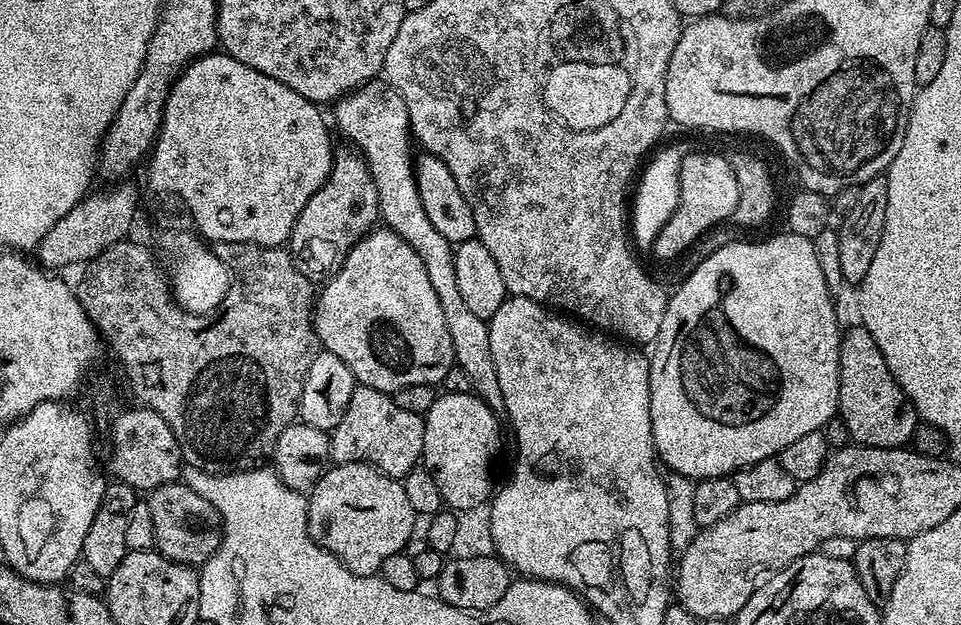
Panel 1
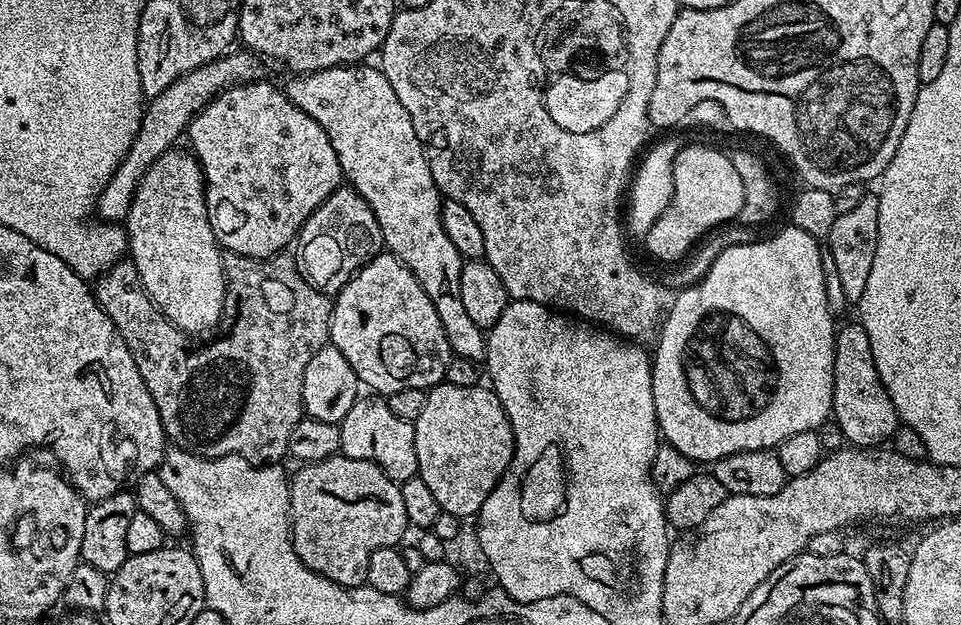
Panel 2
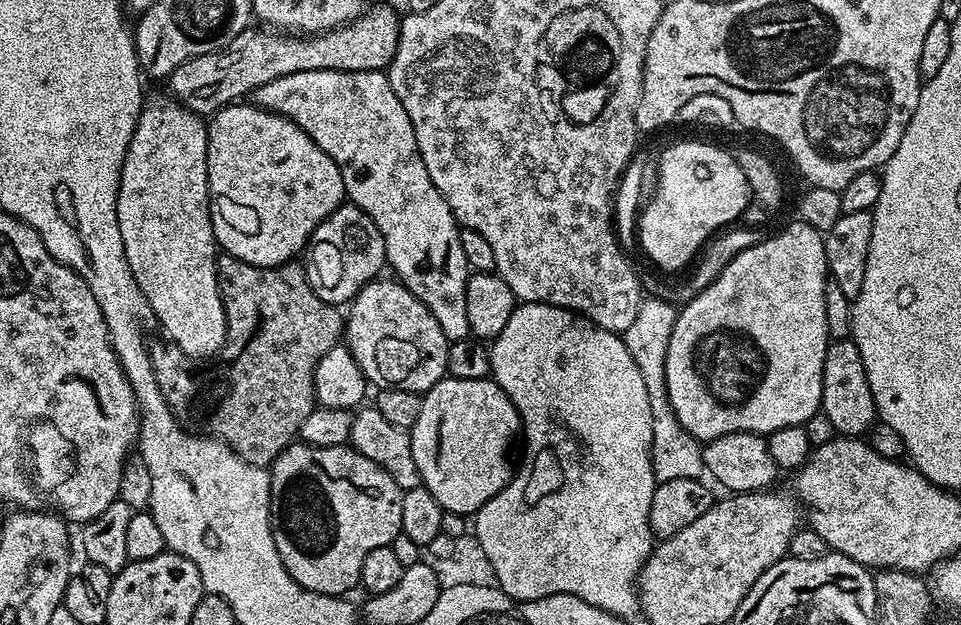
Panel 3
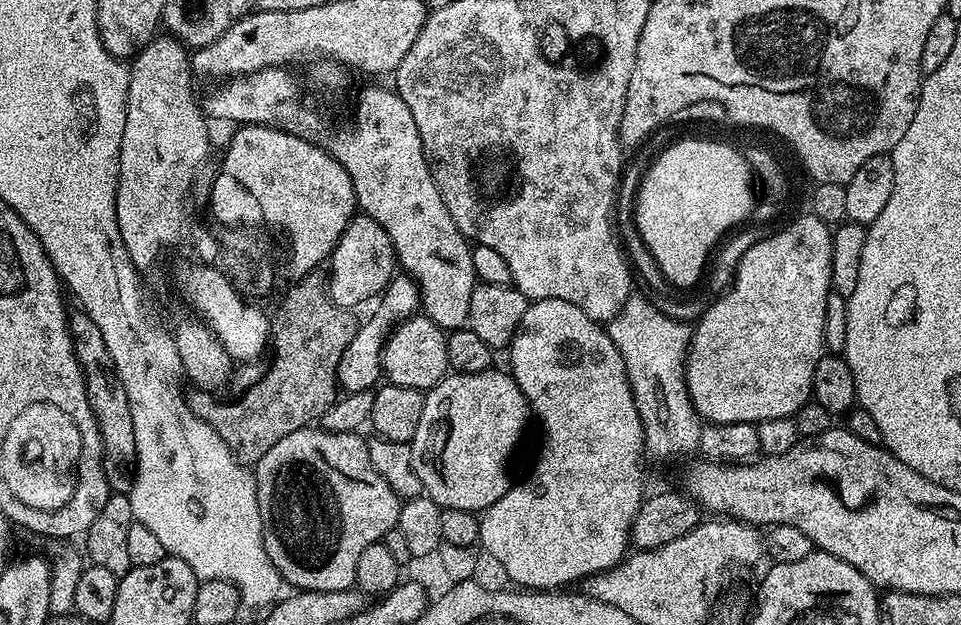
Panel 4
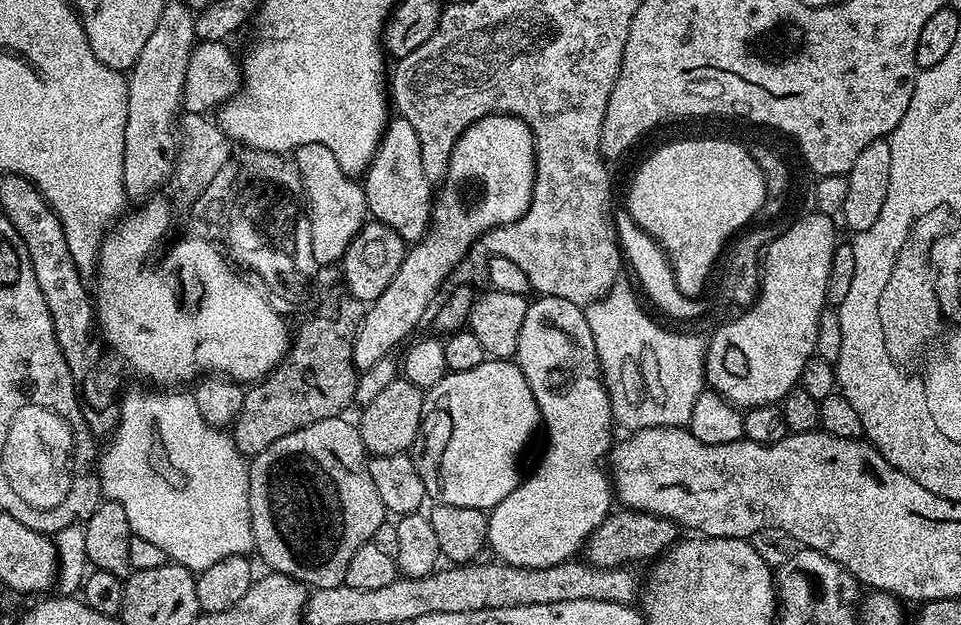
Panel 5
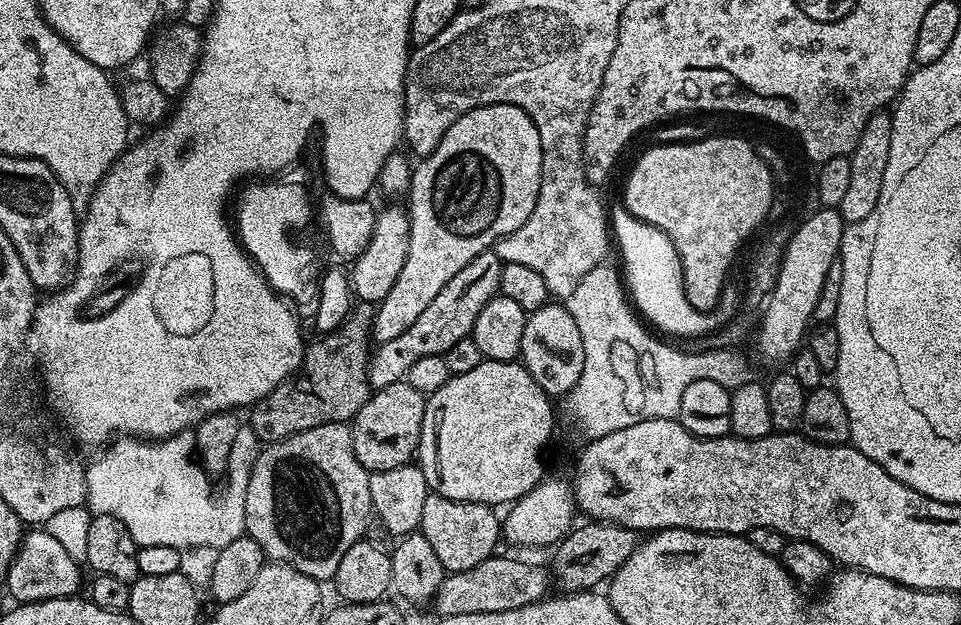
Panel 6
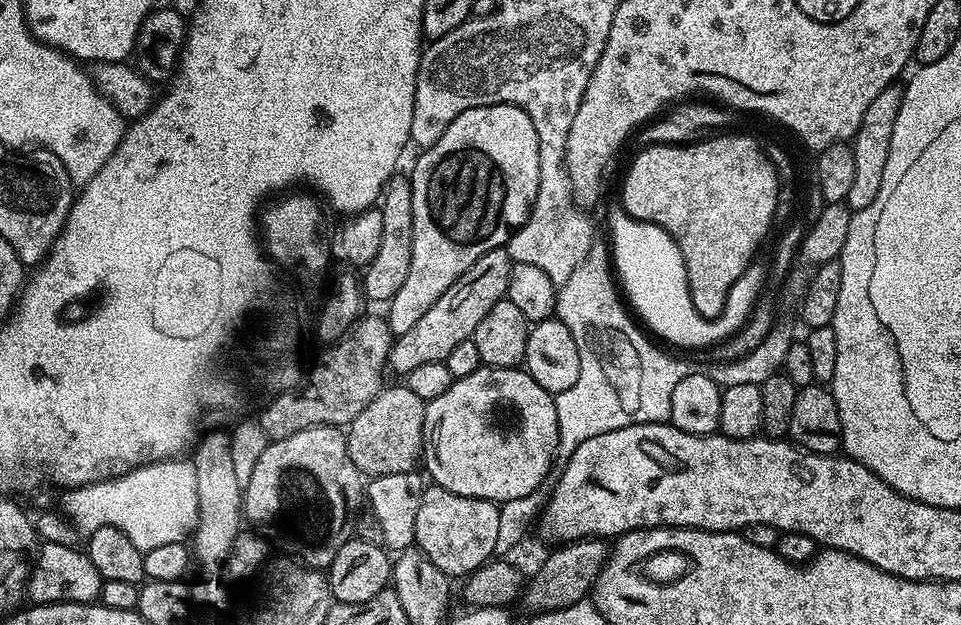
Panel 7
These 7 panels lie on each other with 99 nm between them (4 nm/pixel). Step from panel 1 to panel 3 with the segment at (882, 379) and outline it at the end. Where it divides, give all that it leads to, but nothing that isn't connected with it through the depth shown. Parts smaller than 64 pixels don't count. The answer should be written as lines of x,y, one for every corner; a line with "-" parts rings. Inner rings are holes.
852,339
832,340
826,350
826,366
822,366
822,402
820,412
830,418
830,426
842,436
860,438
877,423
874,394
870,392
870,382
866,378
866,366
862,366
862,354
858,354
858,346

